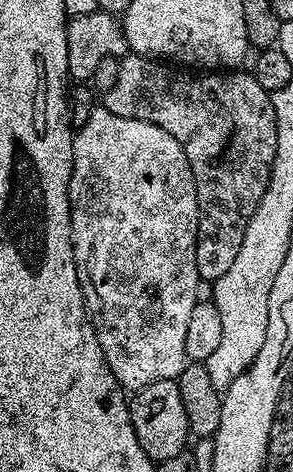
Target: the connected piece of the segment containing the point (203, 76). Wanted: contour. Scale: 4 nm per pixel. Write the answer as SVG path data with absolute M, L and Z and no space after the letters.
M126 55L120 58L117 69L117 78L113 81L113 86L105 93L103 107L115 115L123 115L123 119L139 119L147 123L155 123L155 127L163 127L171 139L175 139L183 147L183 151L189 160L189 166L195 179L197 188L197 246L195 247L195 263L197 264L197 276L202 282L212 283L227 272L231 263L235 263L235 254L239 251L239 243L243 243L243 231L247 231L251 215L263 199L263 191L267 191L267 183L271 175L271 167L275 163L275 111L273 110L273 99L270 93L254 79L252 72L237 73L241 71L186 71L184 68L177 67L172 73L168 64L152 57L138 57L136 55Z

